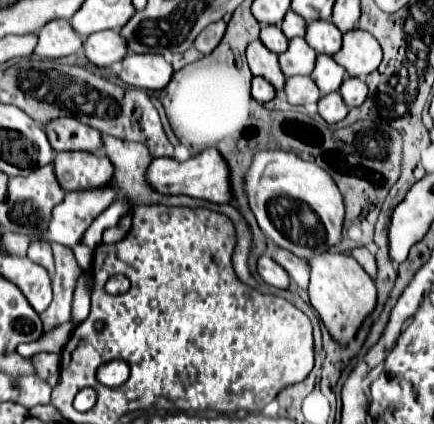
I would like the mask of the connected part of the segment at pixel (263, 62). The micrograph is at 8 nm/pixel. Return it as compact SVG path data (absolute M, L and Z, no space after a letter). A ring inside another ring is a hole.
M253 40L249 42L247 46L247 62L249 62L249 68L255 76L263 76L267 78L277 92L283 90L283 82L285 82L285 76L279 68L279 60L275 56L275 52L267 50L267 46L263 46L261 40Z

